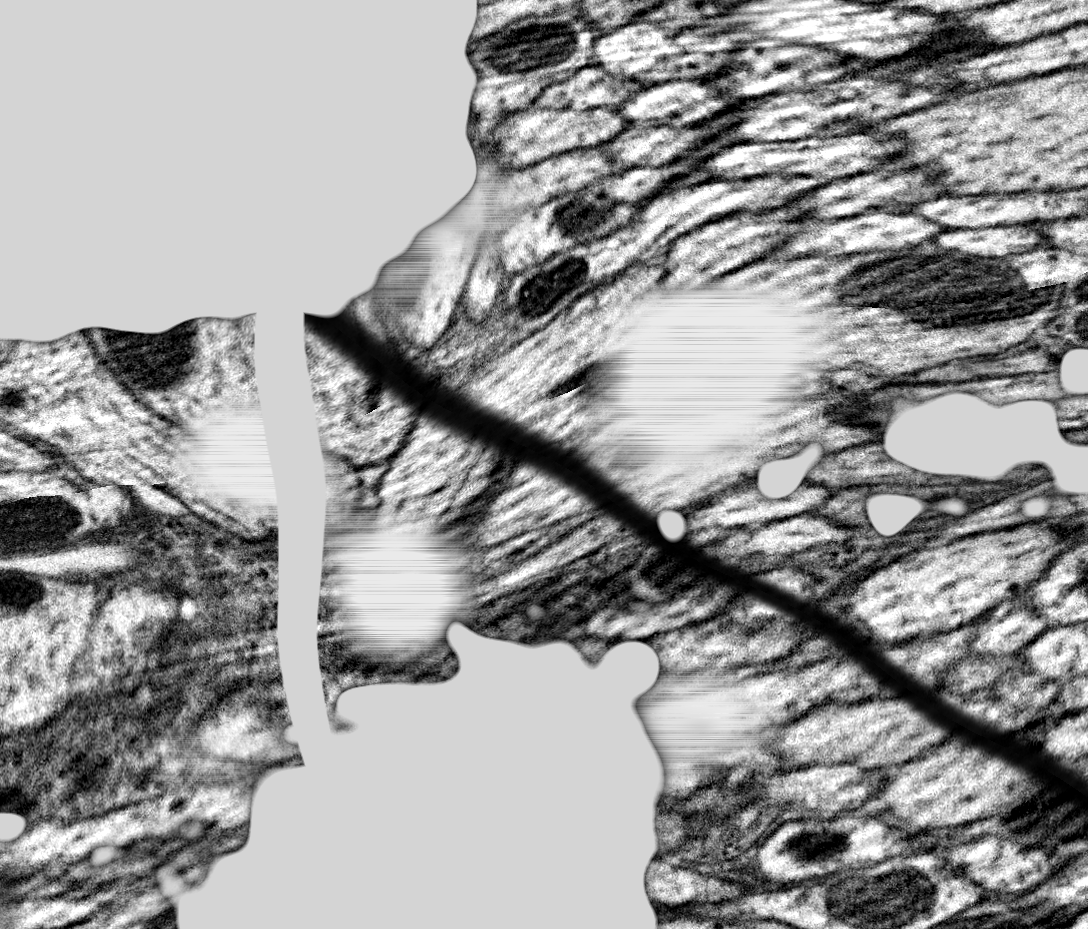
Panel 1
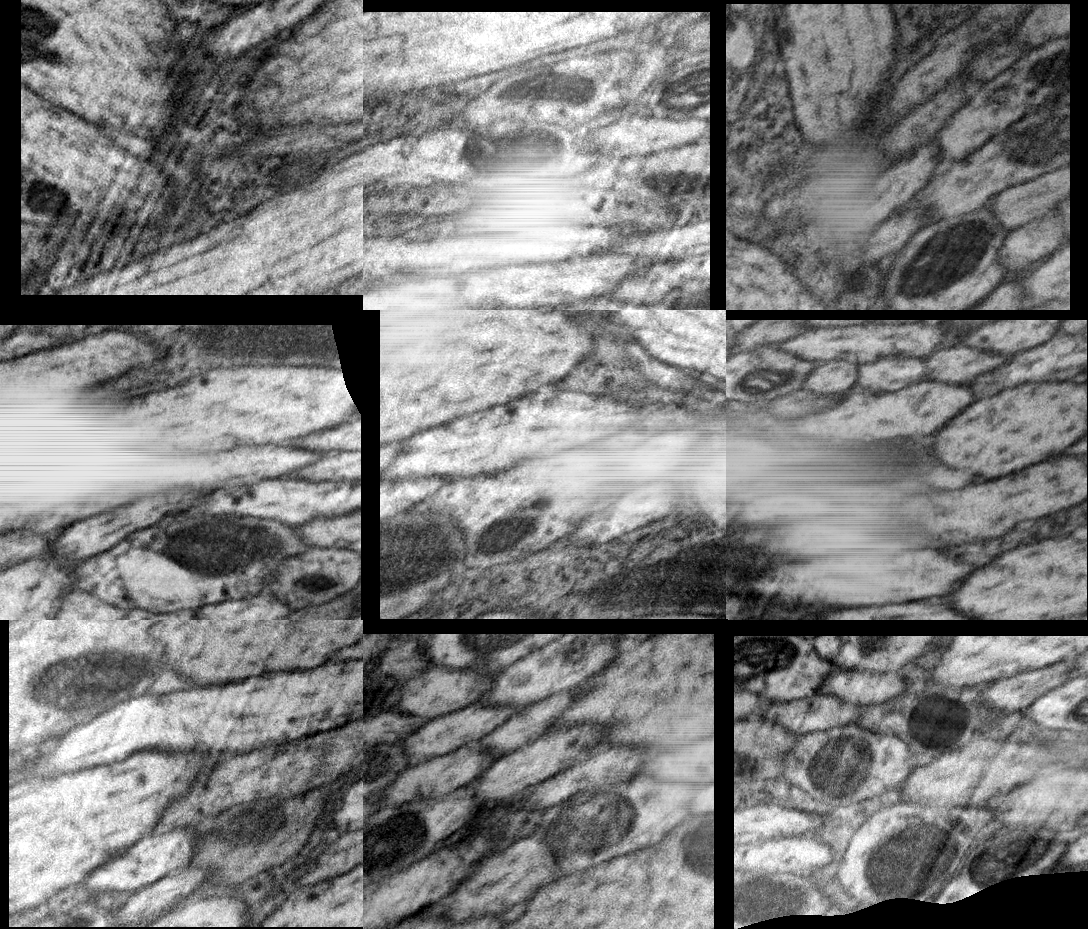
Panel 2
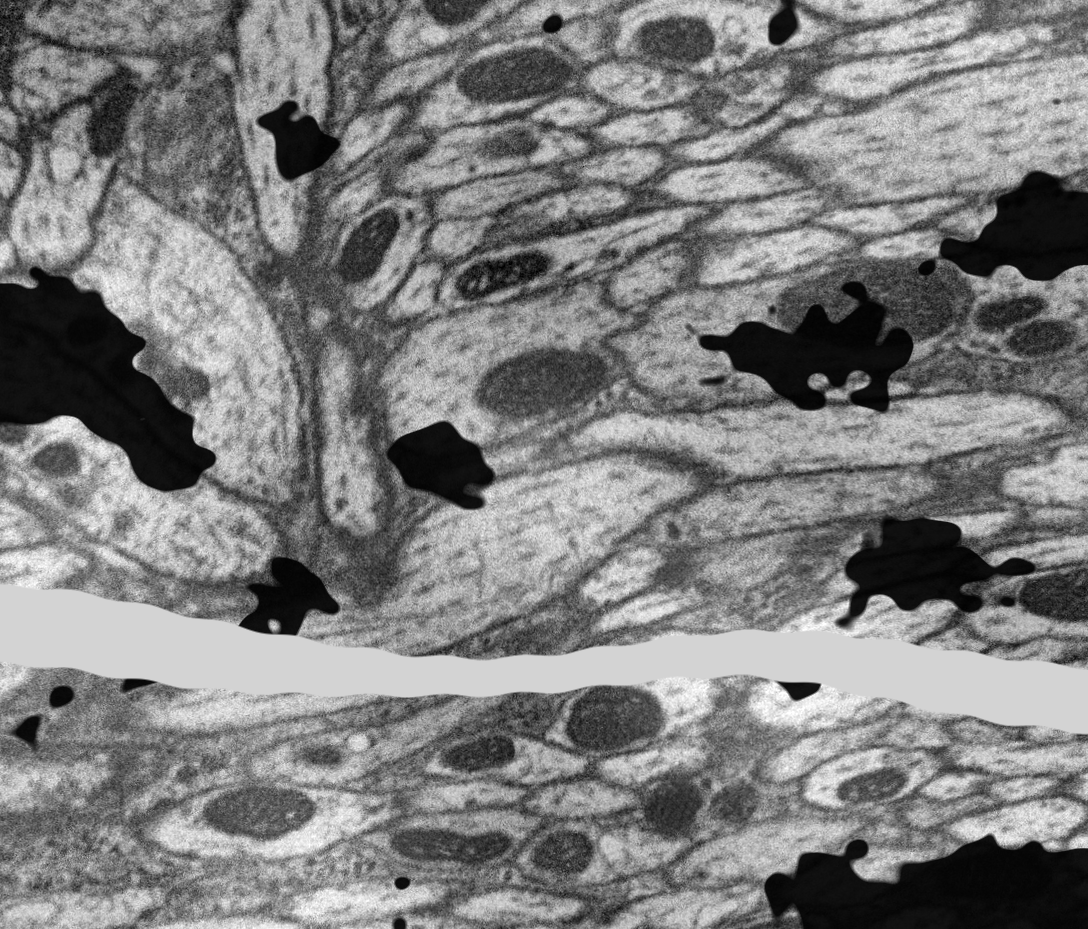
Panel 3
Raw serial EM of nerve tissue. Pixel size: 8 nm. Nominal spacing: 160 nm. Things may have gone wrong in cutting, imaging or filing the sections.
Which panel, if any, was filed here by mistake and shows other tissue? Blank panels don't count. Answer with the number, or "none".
none

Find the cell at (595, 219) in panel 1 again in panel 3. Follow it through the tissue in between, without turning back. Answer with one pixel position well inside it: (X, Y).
(453, 240)

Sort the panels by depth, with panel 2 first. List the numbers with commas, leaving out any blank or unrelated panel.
2, 3, 1

